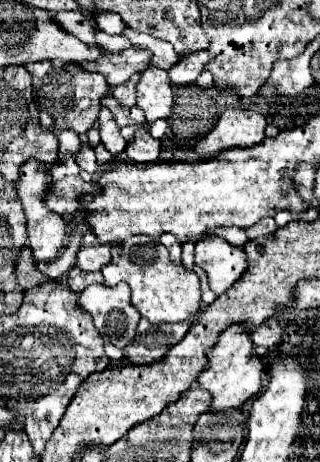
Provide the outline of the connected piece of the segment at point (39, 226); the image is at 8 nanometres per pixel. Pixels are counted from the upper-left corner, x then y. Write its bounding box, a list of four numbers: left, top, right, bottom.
[17,160,67,262]

